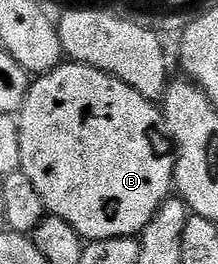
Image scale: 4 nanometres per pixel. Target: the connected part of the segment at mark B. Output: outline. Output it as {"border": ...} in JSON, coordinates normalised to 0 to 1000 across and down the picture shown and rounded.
{"border":[[[284,235],[252,265],[183,277],[138,314],[115,394],[78,439],[78,473],[87,477],[87,572],[106,580],[96,648],[124,659],[124,674],[142,674],[142,705],[161,705],[179,750],[197,750],[211,807],[289,826],[289,841],[326,852],[394,913],[628,894],[661,879],[702,814],[739,792],[761,758],[780,754],[784,731],[798,723],[803,564],[794,534],[775,523],[775,496],[757,485],[752,420],[706,383],[656,371],[656,356],[638,356],[638,341],[601,341],[601,326],[583,326],[583,311],[546,311],[546,295],[528,295],[472,265],[436,265],[394,242]]]}

